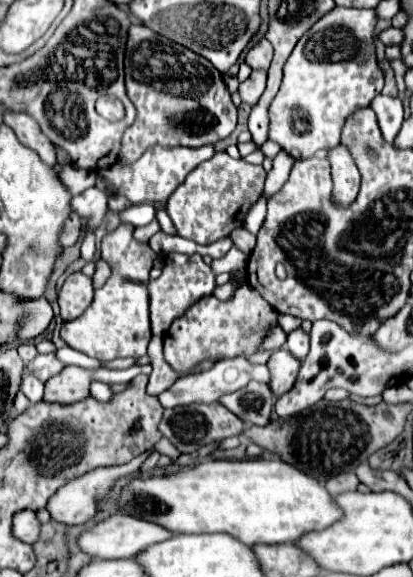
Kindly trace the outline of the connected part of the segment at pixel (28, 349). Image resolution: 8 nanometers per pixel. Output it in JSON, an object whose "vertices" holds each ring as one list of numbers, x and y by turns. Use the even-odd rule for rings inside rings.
{"vertices":[[21,343,21,345,17,345,17,351,19,351,19,357,23,359,25,365,27,365,29,361,33,361,35,355,37,355,37,349,35,349,33,343]]}

